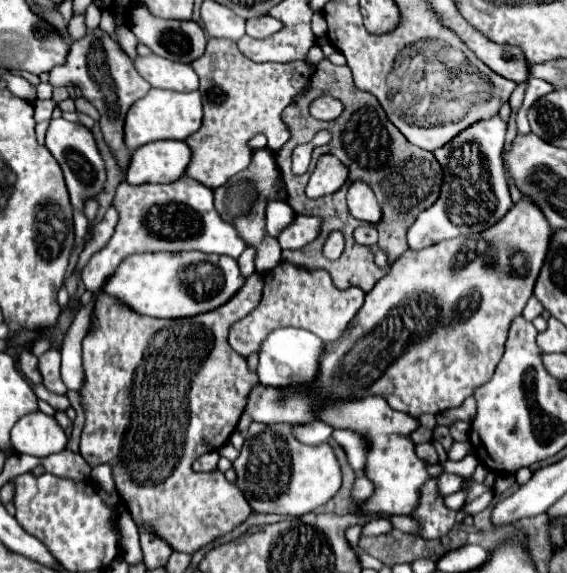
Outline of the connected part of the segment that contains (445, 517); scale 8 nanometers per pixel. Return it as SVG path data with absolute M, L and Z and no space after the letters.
M430 478L424 484L422 494L420 494L420 504L412 516L420 520L422 528L418 534L424 538L436 538L436 536L440 538L448 534L450 528L454 526L456 512L446 508L442 502L442 496L438 496L436 478Z

